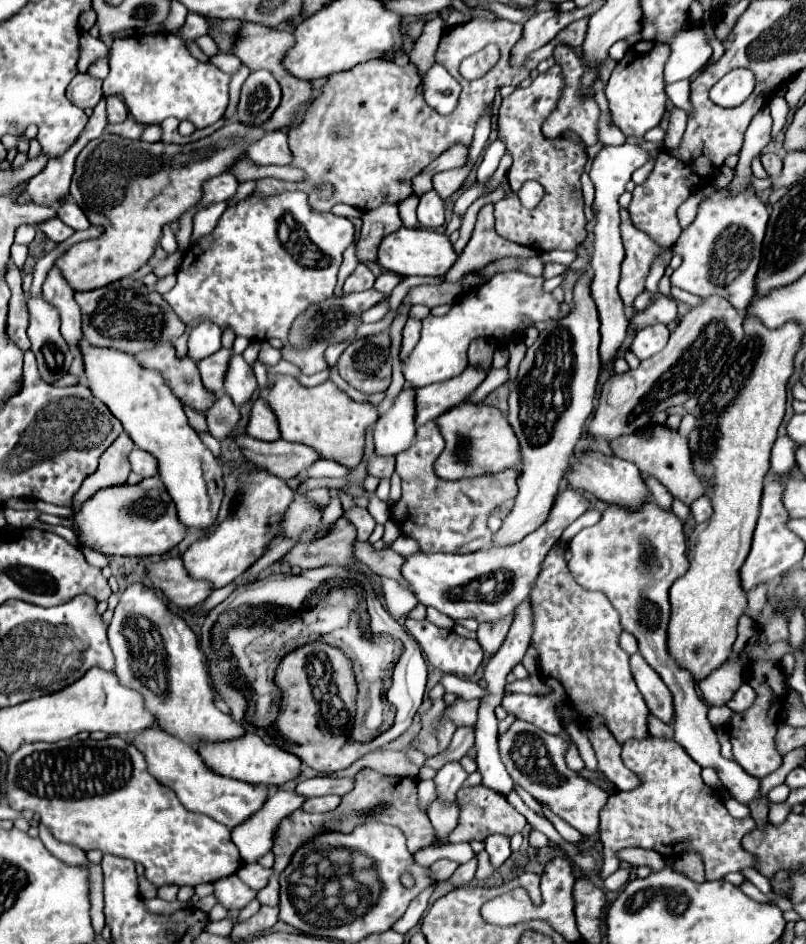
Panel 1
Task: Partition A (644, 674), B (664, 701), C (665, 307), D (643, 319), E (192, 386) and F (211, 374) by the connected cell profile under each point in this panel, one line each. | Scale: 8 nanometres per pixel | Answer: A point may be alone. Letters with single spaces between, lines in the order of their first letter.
A B
C D
E
F

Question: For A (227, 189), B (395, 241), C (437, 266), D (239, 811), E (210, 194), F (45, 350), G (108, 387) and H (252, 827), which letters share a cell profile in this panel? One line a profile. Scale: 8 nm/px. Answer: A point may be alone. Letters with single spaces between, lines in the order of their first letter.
A E
B C
D
F
G
H

